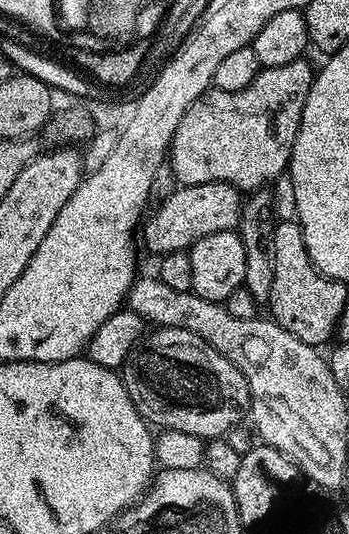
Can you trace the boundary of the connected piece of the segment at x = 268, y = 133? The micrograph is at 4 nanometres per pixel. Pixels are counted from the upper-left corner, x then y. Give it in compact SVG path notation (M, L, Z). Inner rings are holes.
M302 57L291 61L291 65L266 67L247 85L235 93L210 89L189 106L183 121L175 129L175 137L169 144L168 166L173 169L174 180L190 187L204 183L230 183L242 193L262 190L272 179L286 174L293 142L299 133L303 117L303 105L307 105L307 93L313 84L315 67Z

